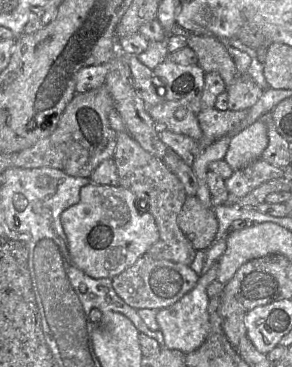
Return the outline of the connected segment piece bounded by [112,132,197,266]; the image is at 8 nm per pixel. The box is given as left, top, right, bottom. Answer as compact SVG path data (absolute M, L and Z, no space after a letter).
M116 132L116 148L113 161L117 168L119 185L130 190L137 198L138 209L150 212L159 229L159 240L151 246L147 254L154 259L168 260L190 266L196 252L178 225L178 214L186 201L185 188L177 177L164 163L145 151L128 132Z

